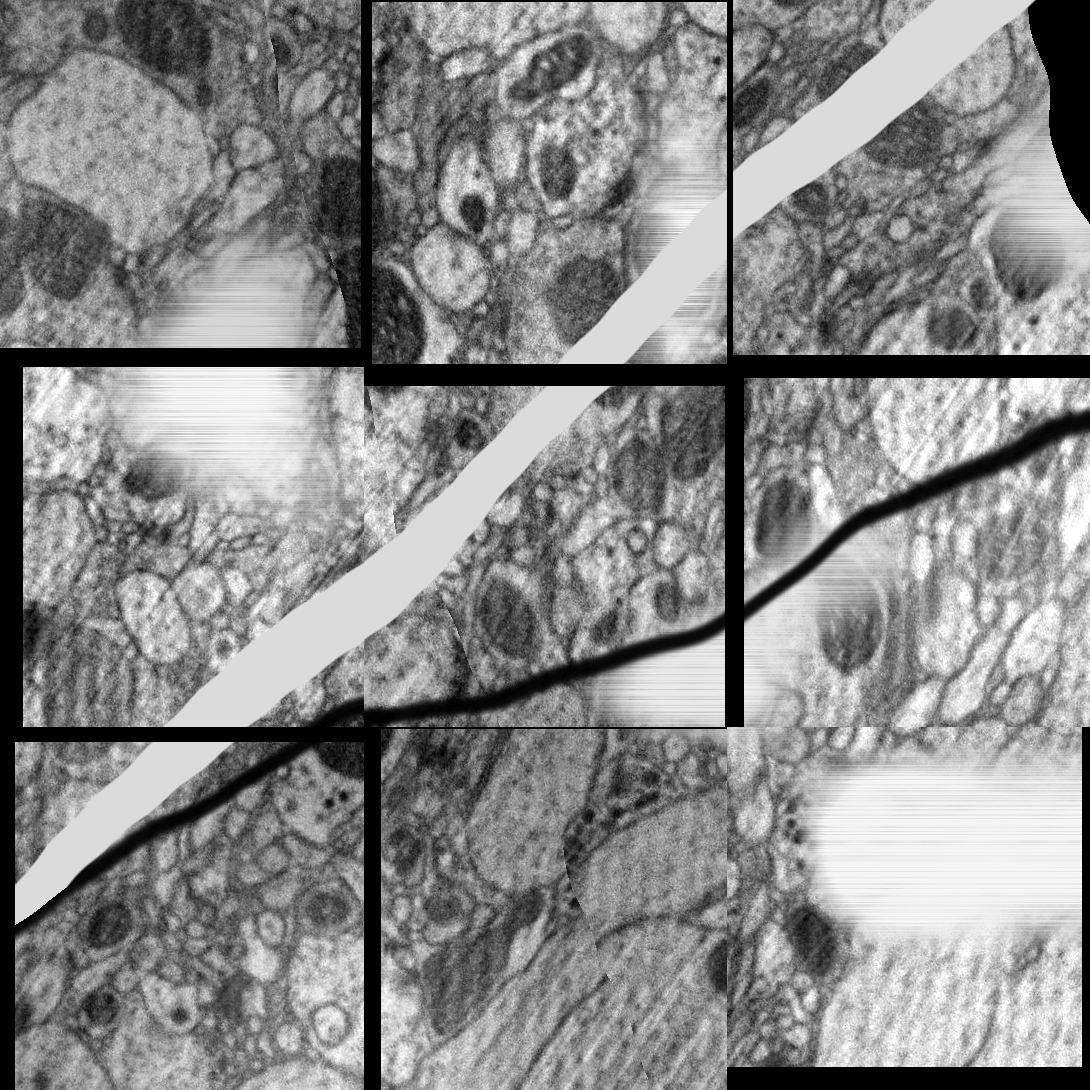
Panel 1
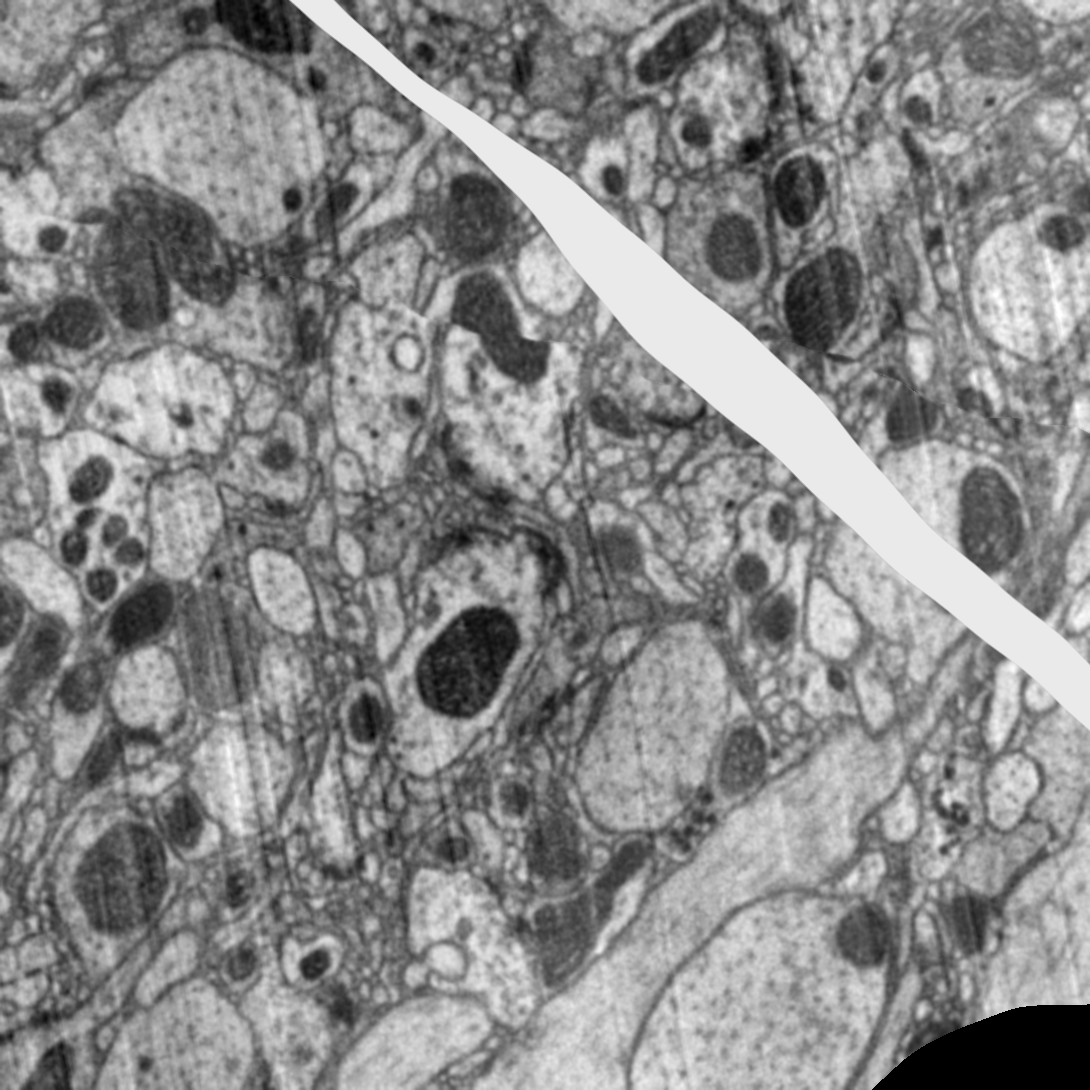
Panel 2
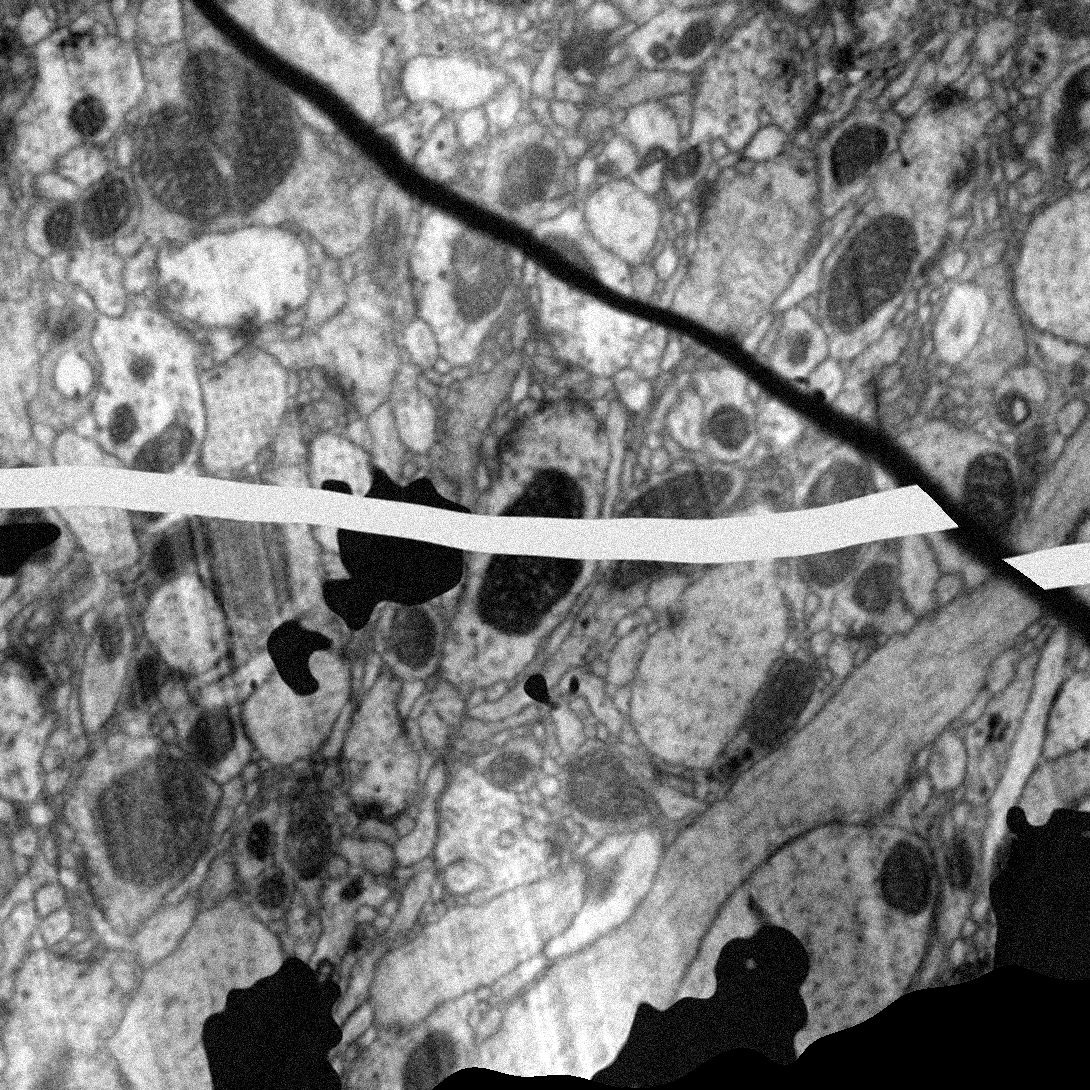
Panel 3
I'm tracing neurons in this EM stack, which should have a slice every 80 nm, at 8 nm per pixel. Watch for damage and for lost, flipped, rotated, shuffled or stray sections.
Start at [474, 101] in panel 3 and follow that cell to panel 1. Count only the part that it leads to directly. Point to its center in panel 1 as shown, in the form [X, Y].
[250, 146]

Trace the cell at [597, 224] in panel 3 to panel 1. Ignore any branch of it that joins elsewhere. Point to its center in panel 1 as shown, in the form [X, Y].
[454, 271]

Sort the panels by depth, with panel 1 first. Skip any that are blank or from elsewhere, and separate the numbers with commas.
1, 2, 3

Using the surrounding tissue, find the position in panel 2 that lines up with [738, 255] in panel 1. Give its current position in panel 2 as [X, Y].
[848, 173]

